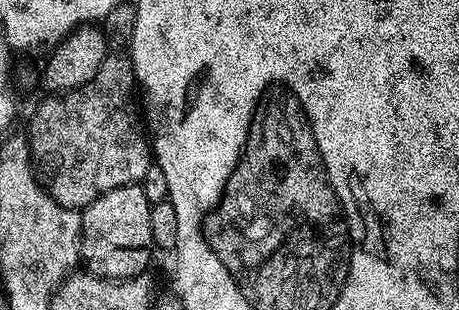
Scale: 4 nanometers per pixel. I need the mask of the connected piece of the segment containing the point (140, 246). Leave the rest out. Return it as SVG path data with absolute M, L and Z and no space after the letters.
M143 184L106 191L80 213L80 255L82 265L94 277L125 281L145 272L152 261L154 246L150 235L150 211Z

